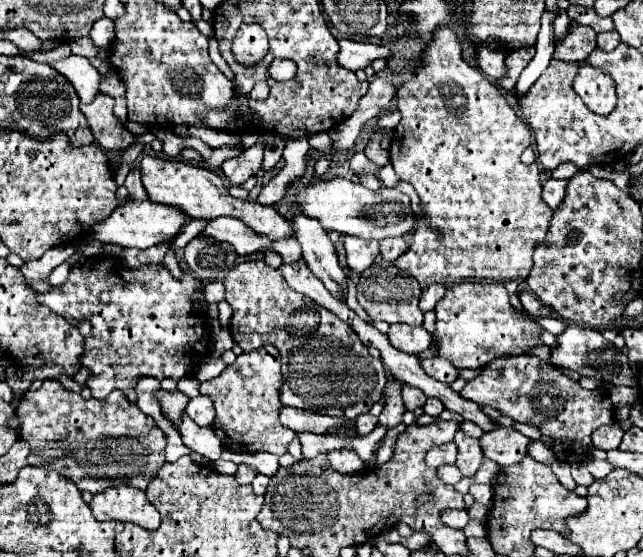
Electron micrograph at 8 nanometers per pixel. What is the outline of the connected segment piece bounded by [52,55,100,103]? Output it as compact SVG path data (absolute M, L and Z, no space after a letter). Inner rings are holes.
M70 55L68 59L52 63L56 71L60 71L76 89L82 103L92 103L94 97L100 93L100 73L96 67L88 61L88 57L82 55Z

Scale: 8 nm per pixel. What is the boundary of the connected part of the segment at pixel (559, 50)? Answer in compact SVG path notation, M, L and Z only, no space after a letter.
M578 25L556 45L554 59L580 61L586 59L594 49L596 49L596 31L592 27Z

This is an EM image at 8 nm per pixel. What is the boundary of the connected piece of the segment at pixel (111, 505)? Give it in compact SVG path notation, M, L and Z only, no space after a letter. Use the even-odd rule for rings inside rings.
M112 487L94 495L90 503L92 515L98 521L134 523L148 531L160 527L160 513L146 499L146 493L134 487Z

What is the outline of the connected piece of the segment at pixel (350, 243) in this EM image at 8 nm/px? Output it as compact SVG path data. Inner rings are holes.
M346 237L346 257L348 267L356 273L362 273L372 265L372 261L378 257L378 241L366 241L360 237Z

